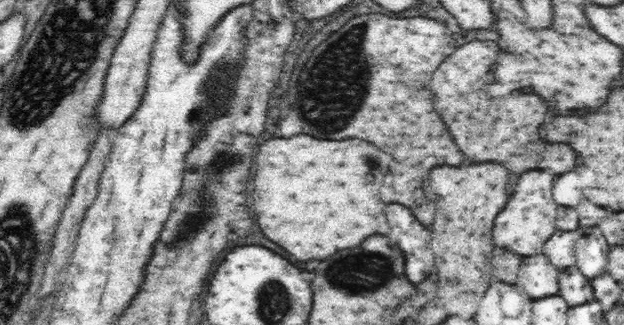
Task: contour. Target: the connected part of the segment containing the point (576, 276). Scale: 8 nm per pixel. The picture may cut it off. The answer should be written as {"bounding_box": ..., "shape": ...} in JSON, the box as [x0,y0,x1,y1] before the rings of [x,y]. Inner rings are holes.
{"bounding_box":[559,265,595,307],"shape":[[[574,265],[561,269],[559,293],[569,307],[594,302],[595,295],[590,280]]]}

